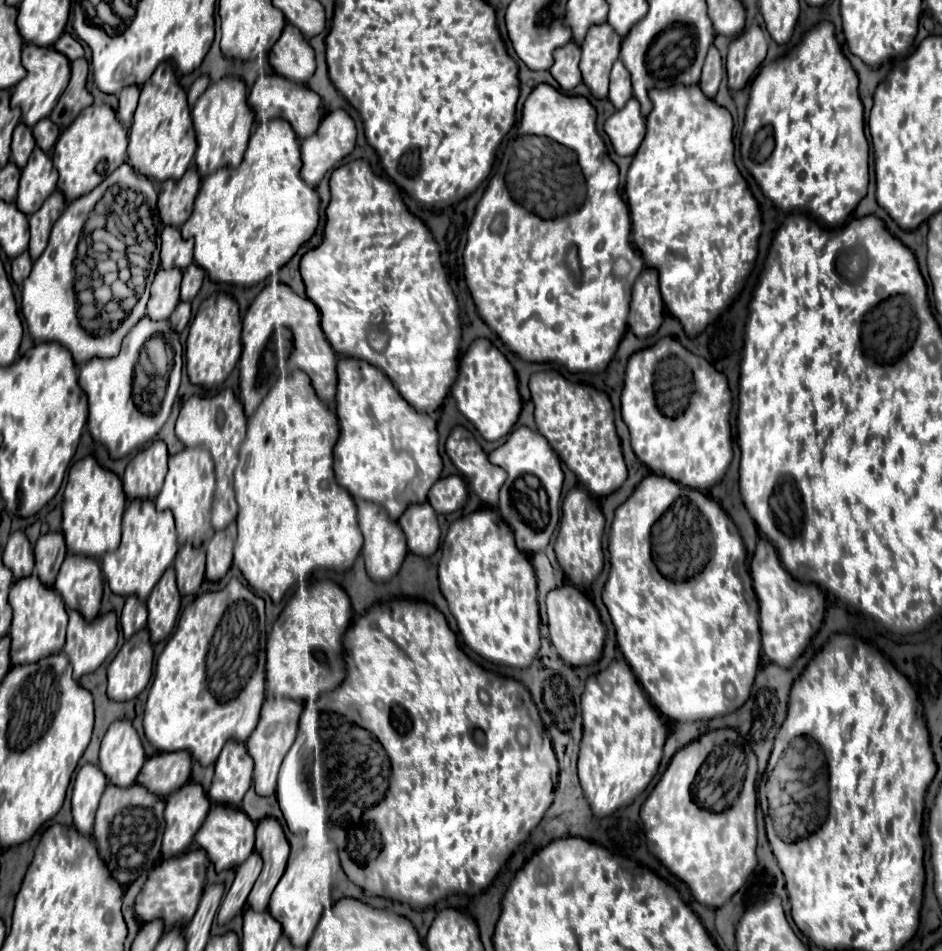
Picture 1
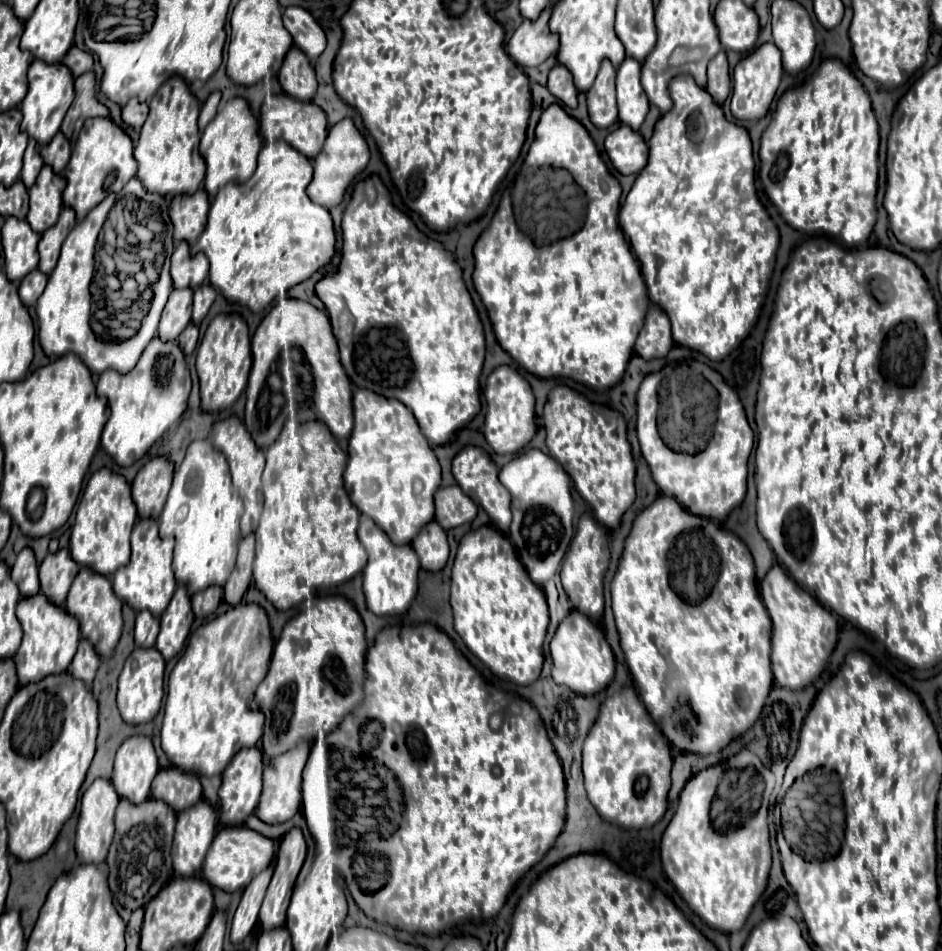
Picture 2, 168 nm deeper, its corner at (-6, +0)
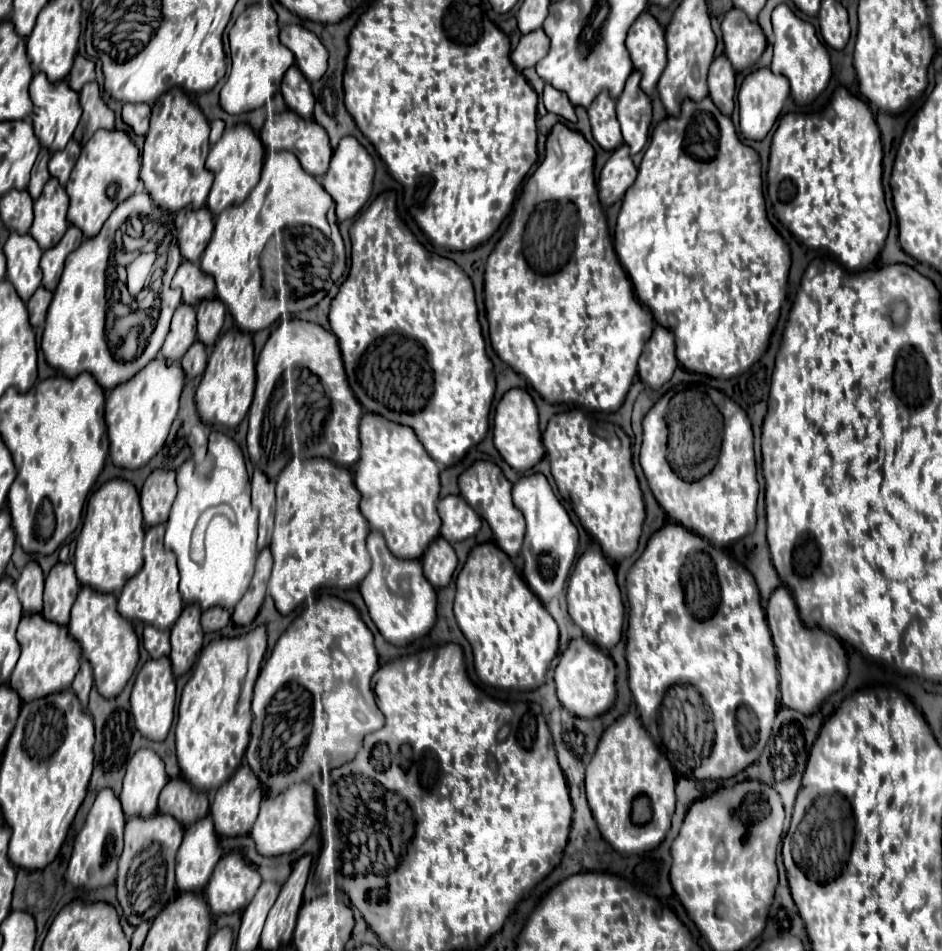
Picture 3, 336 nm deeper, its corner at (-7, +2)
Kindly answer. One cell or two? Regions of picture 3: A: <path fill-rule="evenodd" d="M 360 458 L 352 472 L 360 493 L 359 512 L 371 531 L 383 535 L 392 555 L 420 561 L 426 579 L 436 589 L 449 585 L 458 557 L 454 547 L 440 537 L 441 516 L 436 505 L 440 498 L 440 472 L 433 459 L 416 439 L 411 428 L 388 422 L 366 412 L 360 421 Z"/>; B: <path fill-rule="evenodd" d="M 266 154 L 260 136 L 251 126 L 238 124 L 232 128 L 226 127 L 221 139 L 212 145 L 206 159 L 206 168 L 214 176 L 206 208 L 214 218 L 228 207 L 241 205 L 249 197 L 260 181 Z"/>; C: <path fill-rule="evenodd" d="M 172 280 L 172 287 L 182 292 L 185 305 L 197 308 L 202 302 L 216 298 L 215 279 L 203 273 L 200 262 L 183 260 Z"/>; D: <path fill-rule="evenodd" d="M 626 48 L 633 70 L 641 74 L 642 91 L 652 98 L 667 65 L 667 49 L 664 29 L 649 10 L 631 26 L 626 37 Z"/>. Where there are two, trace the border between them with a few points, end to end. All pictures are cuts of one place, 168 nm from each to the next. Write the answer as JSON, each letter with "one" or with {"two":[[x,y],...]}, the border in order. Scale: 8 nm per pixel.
{"A":{"two":[[439,536],[426,549],[420,560]]},"B":"one","C":"one","D":"one"}

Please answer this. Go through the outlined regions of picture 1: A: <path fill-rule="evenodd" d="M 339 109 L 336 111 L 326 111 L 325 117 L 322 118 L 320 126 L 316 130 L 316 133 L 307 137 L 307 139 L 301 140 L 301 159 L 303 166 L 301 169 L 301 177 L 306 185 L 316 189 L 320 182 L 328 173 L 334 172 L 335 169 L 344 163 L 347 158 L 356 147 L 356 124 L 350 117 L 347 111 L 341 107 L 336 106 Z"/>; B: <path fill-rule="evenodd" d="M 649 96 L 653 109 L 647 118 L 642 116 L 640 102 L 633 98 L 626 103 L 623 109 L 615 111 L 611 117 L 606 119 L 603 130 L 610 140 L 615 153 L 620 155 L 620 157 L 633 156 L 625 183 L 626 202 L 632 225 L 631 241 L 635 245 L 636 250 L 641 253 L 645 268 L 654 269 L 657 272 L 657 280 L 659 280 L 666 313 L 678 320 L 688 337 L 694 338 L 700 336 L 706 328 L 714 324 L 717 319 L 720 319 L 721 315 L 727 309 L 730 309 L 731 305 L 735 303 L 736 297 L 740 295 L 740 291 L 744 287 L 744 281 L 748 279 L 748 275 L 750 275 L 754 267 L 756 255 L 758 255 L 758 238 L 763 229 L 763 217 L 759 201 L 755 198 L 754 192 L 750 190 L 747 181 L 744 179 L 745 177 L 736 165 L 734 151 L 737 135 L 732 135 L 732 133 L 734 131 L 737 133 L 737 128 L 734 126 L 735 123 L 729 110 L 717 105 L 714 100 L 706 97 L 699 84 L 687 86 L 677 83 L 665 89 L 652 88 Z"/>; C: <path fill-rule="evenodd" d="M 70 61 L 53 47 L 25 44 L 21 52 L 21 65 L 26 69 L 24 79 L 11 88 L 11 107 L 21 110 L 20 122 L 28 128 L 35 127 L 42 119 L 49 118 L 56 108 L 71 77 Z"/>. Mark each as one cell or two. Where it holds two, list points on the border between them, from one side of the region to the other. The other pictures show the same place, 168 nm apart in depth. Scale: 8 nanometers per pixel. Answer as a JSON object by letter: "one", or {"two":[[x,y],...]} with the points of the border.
{"A":"one","B":{"two":[[645,118],[643,140],[636,149],[634,156]]},"C":"one"}

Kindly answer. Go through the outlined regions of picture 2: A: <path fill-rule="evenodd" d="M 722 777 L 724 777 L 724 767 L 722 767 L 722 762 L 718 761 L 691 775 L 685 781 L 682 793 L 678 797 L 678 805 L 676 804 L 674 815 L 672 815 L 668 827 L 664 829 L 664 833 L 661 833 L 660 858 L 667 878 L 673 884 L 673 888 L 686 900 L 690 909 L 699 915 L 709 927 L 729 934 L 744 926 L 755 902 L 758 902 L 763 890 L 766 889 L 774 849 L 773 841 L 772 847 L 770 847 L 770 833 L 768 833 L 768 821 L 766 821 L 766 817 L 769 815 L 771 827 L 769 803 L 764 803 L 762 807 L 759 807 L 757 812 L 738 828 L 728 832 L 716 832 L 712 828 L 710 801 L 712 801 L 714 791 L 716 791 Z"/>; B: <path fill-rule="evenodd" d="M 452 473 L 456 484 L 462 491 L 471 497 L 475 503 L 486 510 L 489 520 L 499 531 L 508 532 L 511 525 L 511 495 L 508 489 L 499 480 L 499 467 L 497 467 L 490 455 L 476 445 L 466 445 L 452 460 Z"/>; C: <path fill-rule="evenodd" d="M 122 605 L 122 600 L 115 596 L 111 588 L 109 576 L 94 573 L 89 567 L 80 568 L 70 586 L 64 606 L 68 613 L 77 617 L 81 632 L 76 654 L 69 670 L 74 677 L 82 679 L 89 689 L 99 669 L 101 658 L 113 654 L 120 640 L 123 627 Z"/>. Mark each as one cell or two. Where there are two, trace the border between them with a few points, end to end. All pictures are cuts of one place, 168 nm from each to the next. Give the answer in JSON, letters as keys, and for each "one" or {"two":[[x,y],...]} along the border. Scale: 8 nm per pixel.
{"A":"one","B":"one","C":{"two":[[81,636],[94,647],[101,657]]}}

